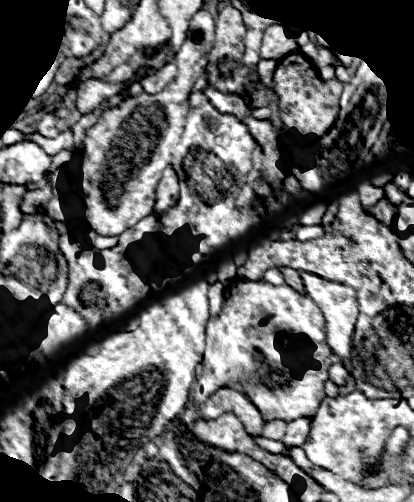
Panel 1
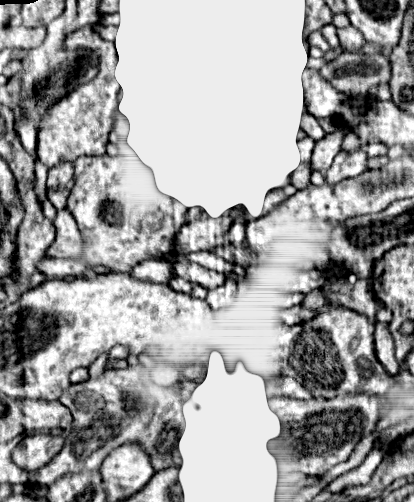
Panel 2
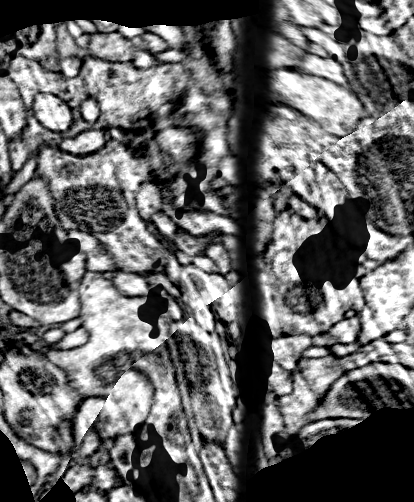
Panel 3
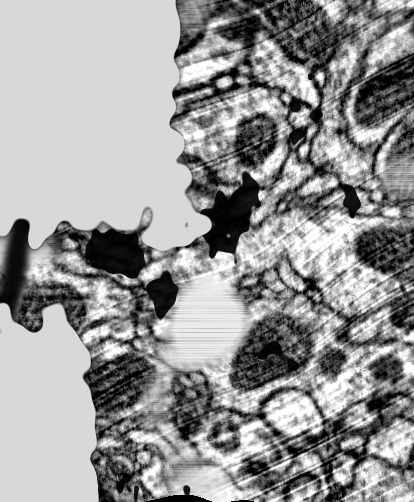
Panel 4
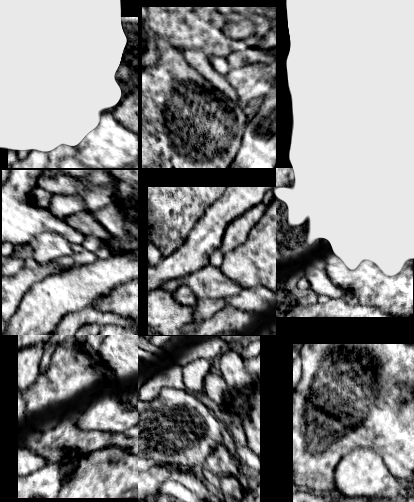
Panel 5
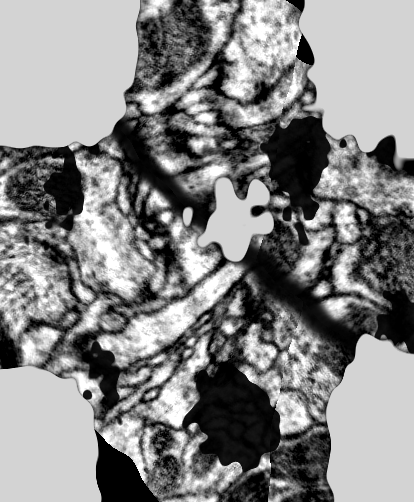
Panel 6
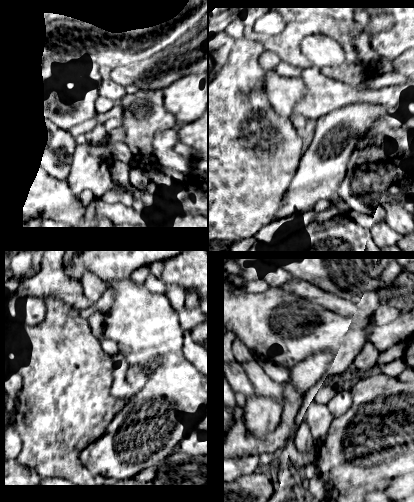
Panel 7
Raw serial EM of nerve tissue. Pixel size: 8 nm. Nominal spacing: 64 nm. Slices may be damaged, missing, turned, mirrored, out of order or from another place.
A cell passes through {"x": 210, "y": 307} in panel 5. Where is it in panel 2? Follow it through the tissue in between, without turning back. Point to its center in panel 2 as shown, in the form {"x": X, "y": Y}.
{"x": 234, "y": 235}

